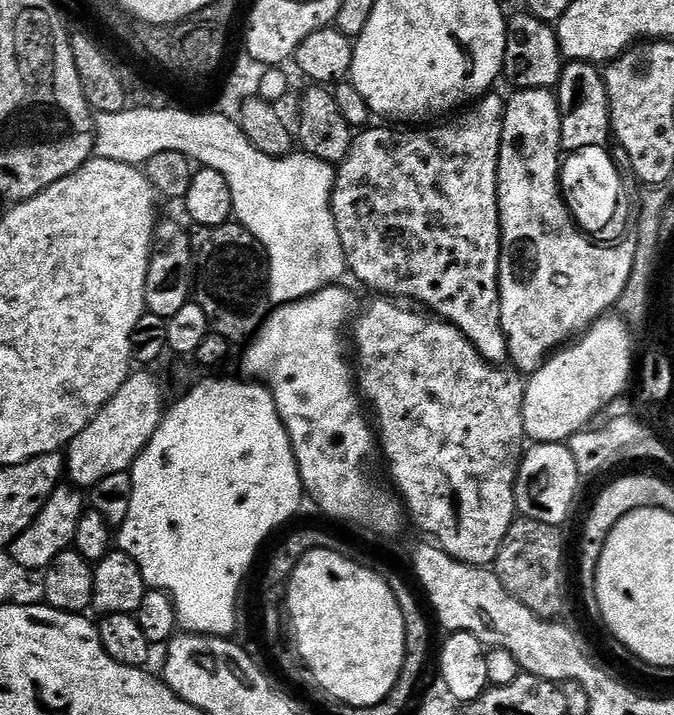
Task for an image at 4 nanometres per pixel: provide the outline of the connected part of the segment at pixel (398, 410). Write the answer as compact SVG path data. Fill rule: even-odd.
M376 298L380 300L376 300L373 302L372 305L369 306L368 309L361 311L359 313L358 319L355 321L354 329L356 328L356 346L360 350L360 360L362 363L365 364L364 373L359 373L358 376L358 384L359 387L362 389L363 395L372 402L372 408L376 411L376 420L380 423L380 432L378 428L378 436L379 439L382 441L382 454L384 452L385 456L388 458L388 468L392 471L392 476L396 479L396 484L398 487L404 491L405 496L408 498L408 504L406 500L406 508L409 513L410 511L416 515L416 520L420 524L424 524L424 528L428 532L433 532L436 536L441 536L444 541L442 541L443 547L450 553L452 556L456 556L459 560L464 560L468 564L479 564L481 566L488 566L495 561L496 556L500 553L500 547L502 546L502 542L506 538L506 534L510 530L510 526L512 525L513 520L517 519L518 511L516 512L516 484L518 488L518 481L520 480L520 466L524 458L524 453L526 451L526 443L524 444L524 439L527 441L529 439L530 433L528 431L528 423L525 420L525 413L524 413L524 397L526 395L526 384L525 381L522 379L515 371L507 372L506 367L504 366L497 366L490 360L487 360L485 356L480 353L479 349L472 344L472 341L468 339L465 335L464 331L460 328L457 328L455 324L449 323L448 320L444 318L436 318L439 320L431 320L428 316L423 316L420 311L417 310L415 307L412 308L403 308L403 303L397 302L395 299L392 298Z

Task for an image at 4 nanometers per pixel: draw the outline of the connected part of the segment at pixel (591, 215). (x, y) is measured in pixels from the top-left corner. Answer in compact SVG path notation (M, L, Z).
M604 136L604 140L580 144L580 148L571 151L561 165L561 187L565 197L574 207L575 217L583 217L584 225L594 234L600 233L616 216L619 217L621 198L626 194L620 168L608 150L607 143L611 138Z

